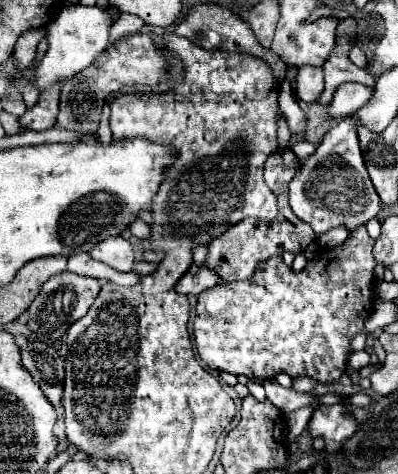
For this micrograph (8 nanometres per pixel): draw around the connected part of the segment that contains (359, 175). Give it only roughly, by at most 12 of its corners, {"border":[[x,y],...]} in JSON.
{"border":[[354,117],[324,135],[290,181],[316,237],[366,225],[382,201]]}

